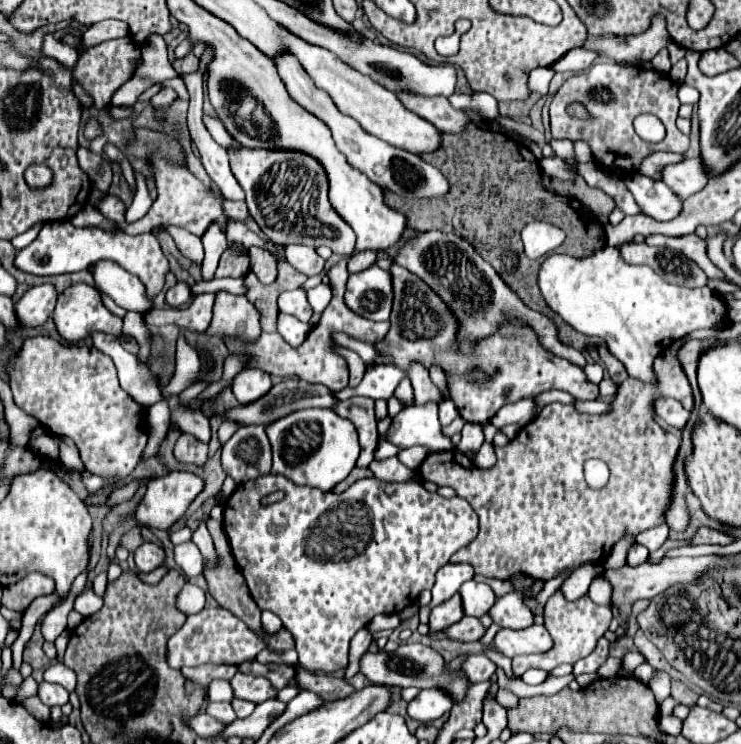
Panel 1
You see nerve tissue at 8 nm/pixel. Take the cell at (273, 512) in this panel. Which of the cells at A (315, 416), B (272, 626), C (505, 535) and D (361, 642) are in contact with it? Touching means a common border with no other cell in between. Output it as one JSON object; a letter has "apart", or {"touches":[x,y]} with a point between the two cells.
{"A":{"touches":[299,484]},"B":{"touches":[274,614]},"C":{"touches":[477,521]},"D":{"touches":[349,646]}}

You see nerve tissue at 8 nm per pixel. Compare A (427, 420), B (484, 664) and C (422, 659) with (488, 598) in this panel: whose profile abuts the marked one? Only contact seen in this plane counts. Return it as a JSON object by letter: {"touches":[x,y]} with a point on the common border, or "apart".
{"A":"apart","B":"apart","C":"apart"}

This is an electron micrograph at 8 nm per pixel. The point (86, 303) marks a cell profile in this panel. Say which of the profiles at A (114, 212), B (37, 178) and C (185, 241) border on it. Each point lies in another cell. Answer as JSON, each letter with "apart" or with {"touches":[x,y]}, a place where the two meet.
{"A":"apart","B":"apart","C":"apart"}

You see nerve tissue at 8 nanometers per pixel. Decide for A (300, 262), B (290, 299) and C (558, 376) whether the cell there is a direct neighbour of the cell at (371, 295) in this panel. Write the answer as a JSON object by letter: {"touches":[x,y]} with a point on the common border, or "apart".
{"A":"apart","B":"apart","C":{"touches":[392,294]}}

